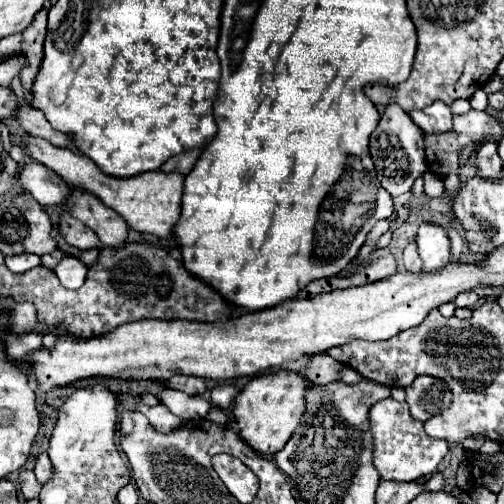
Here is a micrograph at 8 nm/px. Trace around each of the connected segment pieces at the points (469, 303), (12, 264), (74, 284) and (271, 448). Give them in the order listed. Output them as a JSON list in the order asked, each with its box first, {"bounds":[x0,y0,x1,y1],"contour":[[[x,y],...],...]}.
[{"bounds":[455,290,479,308],"contour":[[[469,290],[469,292],[463,292],[461,296],[457,296],[455,300],[455,306],[459,306],[459,308],[473,308],[473,306],[477,306],[477,302],[479,302],[479,296],[473,292],[473,290]]]},{"bounds":[5,254,41,272],"contour":[[[23,254],[23,256],[9,256],[7,260],[5,260],[5,264],[7,264],[7,268],[9,270],[13,270],[13,272],[27,272],[27,270],[31,270],[31,268],[35,268],[35,266],[39,266],[41,264],[41,258],[39,256],[35,256],[35,254]]]},{"bounds":[55,258,87,288],"contour":[[[63,258],[57,268],[55,268],[55,274],[57,278],[61,280],[61,284],[65,288],[79,288],[83,282],[85,282],[85,276],[87,276],[87,268],[85,264],[81,264],[81,260],[73,260],[73,258]]]},{"bounds":[235,370,313,454],"contour":[[[279,370],[275,374],[263,374],[253,378],[235,398],[235,422],[239,426],[241,438],[257,452],[275,454],[279,452],[289,436],[295,432],[297,424],[301,424],[301,416],[305,414],[305,392],[313,386],[313,382],[293,370]]]}]

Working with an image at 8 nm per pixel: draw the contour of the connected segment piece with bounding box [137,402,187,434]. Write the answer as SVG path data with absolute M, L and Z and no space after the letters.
M159 402L157 406L153 406L153 408L149 408L149 406L145 406L145 404L139 404L137 410L149 418L151 426L153 426L157 432L163 432L163 434L167 434L167 432L171 432L171 430L177 430L183 422L187 422L187 420L175 416L175 414L173 414L165 404L161 404L161 402Z

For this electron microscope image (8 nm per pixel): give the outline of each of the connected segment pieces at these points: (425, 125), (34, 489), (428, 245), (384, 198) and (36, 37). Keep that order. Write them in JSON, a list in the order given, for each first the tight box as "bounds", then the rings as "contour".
[{"bounds":[409,102,453,134],"contour":[[[433,102],[429,108],[411,110],[409,116],[425,134],[449,132],[453,128],[453,114],[445,102]]]},{"bounds":[19,470,41,500],"contour":[[[23,470],[21,476],[19,476],[19,482],[21,482],[21,492],[23,492],[23,496],[25,496],[27,500],[39,496],[41,484],[39,484],[39,480],[35,478],[33,470]]]},{"bounds":[417,224,451,274],"contour":[[[421,224],[417,232],[417,246],[419,246],[419,256],[423,260],[423,268],[421,268],[423,274],[437,272],[451,262],[447,232],[439,226]]]},{"bounds":[367,186,393,222],"contour":[[[375,186],[375,190],[379,190],[379,198],[375,198],[375,208],[371,208],[371,212],[367,212],[367,216],[371,216],[369,222],[375,222],[375,220],[381,220],[381,218],[389,218],[393,214],[393,202],[391,202],[391,196],[379,186]]]},{"bounds":[21,8,47,94],"contour":[[[47,8],[37,12],[29,28],[23,32],[23,42],[21,42],[21,52],[27,56],[27,64],[21,70],[21,84],[31,94],[33,90],[33,80],[37,78],[37,72],[41,70],[41,60],[43,60],[43,44],[47,36]]]}]

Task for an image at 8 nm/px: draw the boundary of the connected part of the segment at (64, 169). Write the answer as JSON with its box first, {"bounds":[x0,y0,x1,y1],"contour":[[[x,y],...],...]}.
{"bounds":[21,138,183,240],"contour":[[[21,138],[25,144],[25,150],[31,158],[51,168],[55,174],[59,174],[71,188],[81,188],[87,192],[93,192],[101,202],[105,202],[109,208],[113,208],[117,214],[121,214],[127,224],[137,232],[149,232],[163,240],[171,240],[173,228],[181,216],[181,198],[183,198],[183,178],[175,172],[163,174],[163,172],[143,172],[131,178],[115,178],[99,170],[99,166],[89,160],[83,154],[77,154],[69,148],[57,148],[41,138]]]}

